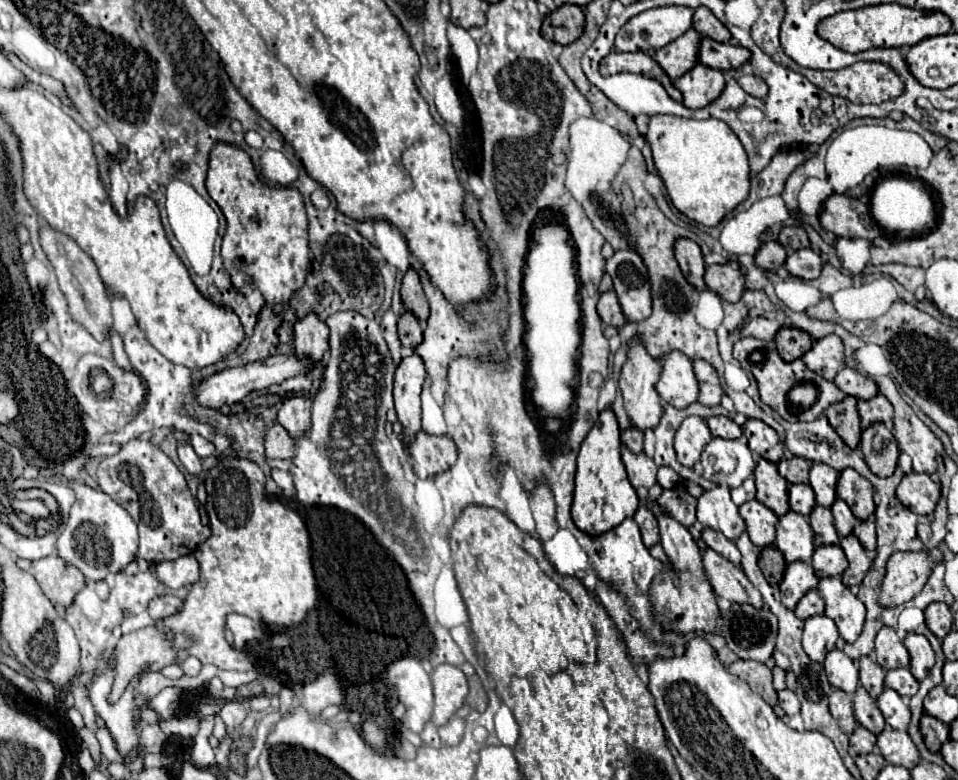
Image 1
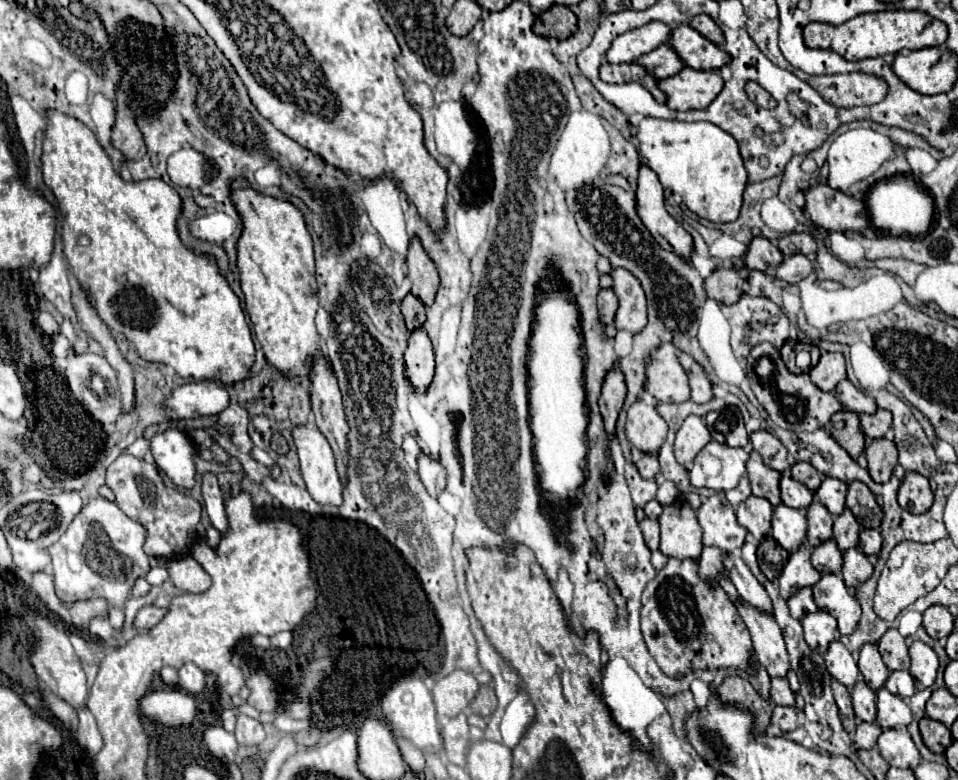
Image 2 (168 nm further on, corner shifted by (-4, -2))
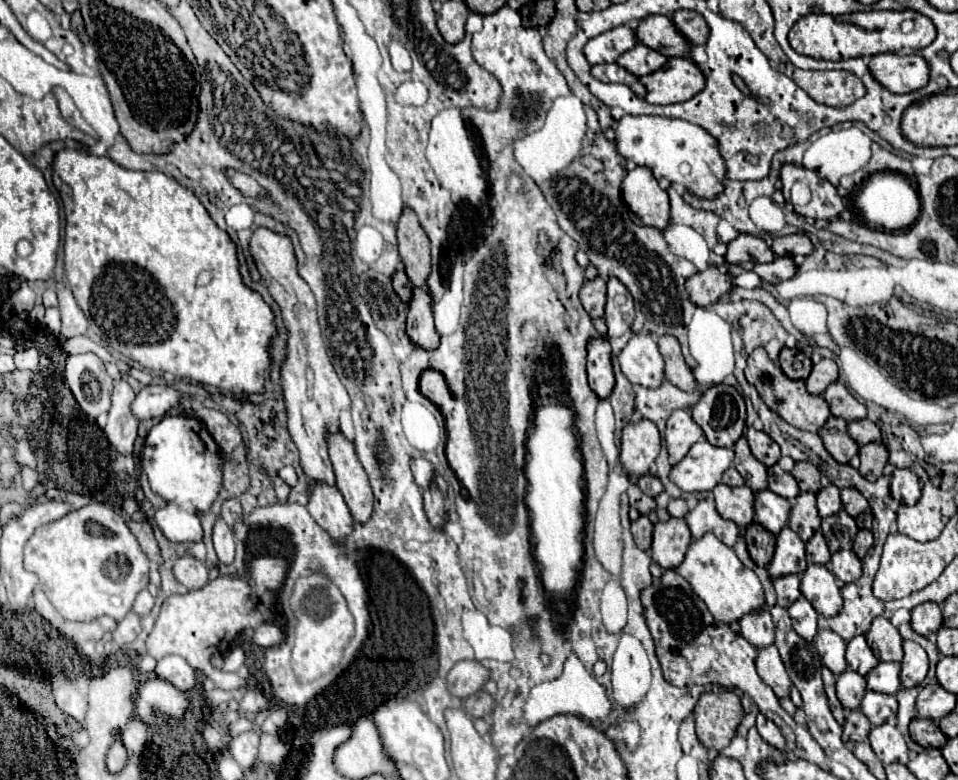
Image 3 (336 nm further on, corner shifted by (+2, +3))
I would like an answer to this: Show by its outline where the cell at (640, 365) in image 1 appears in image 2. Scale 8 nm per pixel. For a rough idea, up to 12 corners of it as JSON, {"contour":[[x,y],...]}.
{"contour":[[638,398],[628,408],[626,436],[640,452],[658,452],[668,426]]}

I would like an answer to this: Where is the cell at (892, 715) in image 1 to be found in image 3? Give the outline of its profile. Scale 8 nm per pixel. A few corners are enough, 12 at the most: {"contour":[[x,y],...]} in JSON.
{"contour":[[866,691],[862,713],[872,725],[896,719],[894,695]]}

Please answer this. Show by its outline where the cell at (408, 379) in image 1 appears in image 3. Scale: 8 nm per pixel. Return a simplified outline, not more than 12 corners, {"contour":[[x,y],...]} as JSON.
{"contour":[[428,287],[412,291],[406,333],[422,349],[436,349]]}

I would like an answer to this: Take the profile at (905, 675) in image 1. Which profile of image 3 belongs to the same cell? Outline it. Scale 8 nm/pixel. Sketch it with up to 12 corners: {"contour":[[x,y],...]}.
{"contour":[[880,661],[868,671],[870,691],[894,695],[900,663]]}

